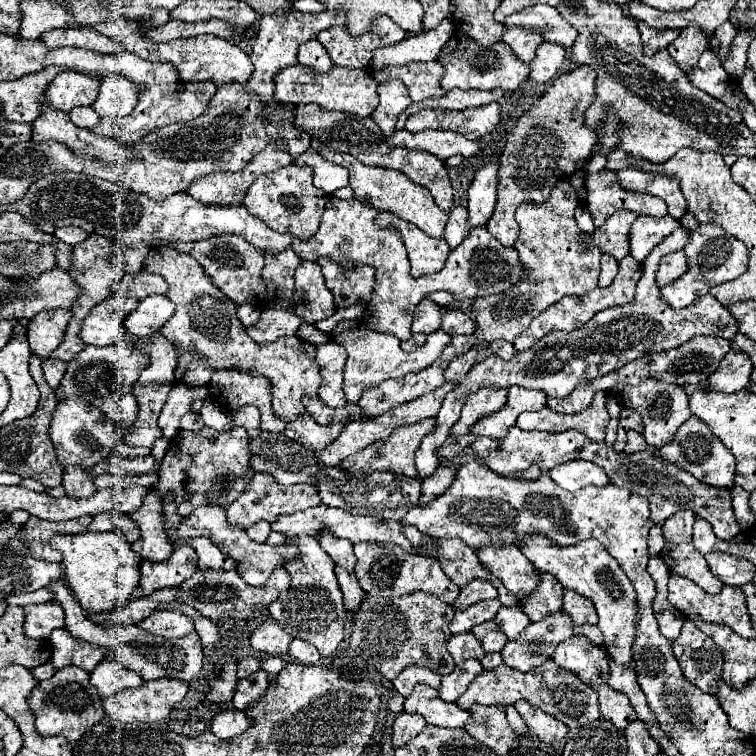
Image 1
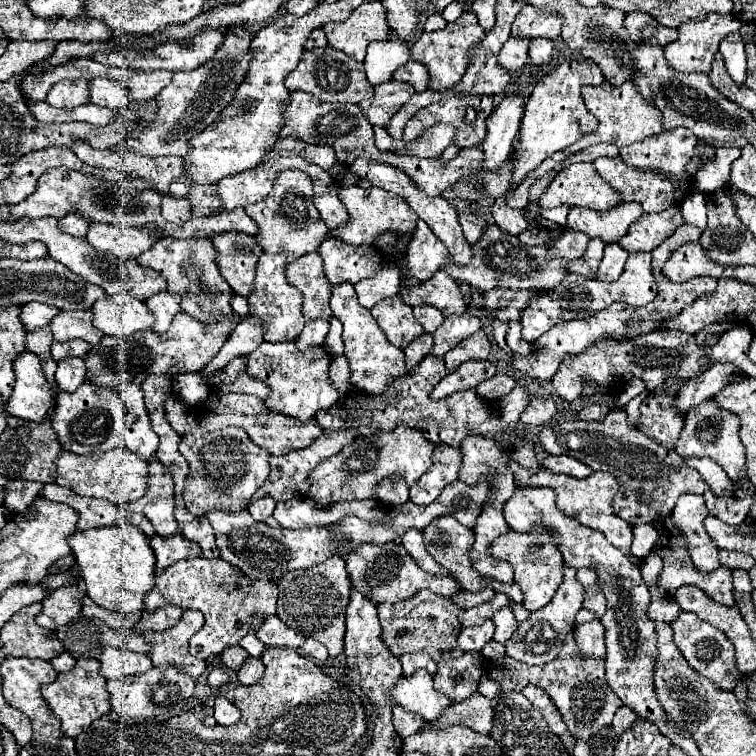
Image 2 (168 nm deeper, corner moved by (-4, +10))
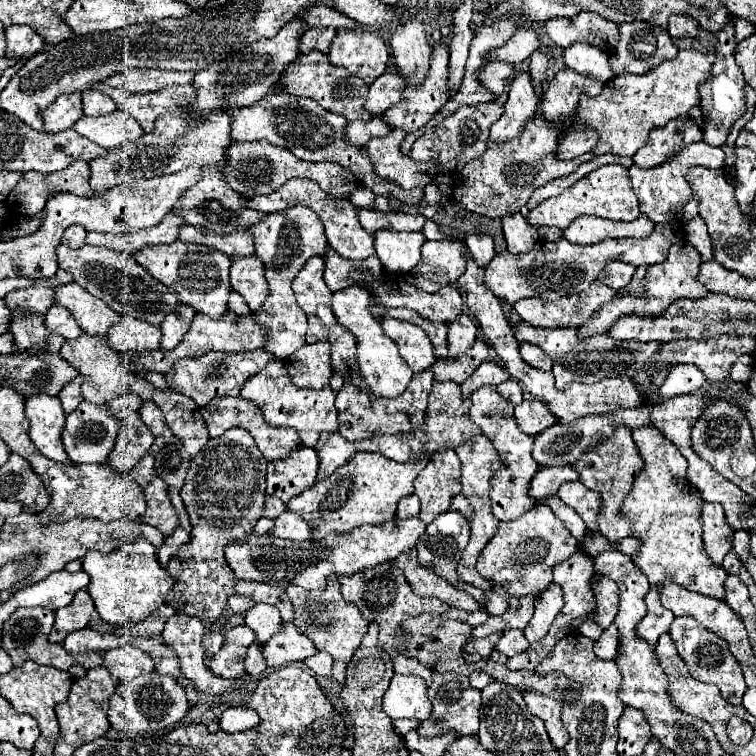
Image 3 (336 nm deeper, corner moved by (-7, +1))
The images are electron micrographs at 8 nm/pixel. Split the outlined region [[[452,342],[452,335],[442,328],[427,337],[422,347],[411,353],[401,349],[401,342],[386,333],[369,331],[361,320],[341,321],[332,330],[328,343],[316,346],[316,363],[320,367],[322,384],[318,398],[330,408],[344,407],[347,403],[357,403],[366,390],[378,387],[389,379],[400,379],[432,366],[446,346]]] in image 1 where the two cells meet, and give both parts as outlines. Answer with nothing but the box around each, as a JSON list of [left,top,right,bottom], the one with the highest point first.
[[330,319,452,404],[315,339,348,408]]

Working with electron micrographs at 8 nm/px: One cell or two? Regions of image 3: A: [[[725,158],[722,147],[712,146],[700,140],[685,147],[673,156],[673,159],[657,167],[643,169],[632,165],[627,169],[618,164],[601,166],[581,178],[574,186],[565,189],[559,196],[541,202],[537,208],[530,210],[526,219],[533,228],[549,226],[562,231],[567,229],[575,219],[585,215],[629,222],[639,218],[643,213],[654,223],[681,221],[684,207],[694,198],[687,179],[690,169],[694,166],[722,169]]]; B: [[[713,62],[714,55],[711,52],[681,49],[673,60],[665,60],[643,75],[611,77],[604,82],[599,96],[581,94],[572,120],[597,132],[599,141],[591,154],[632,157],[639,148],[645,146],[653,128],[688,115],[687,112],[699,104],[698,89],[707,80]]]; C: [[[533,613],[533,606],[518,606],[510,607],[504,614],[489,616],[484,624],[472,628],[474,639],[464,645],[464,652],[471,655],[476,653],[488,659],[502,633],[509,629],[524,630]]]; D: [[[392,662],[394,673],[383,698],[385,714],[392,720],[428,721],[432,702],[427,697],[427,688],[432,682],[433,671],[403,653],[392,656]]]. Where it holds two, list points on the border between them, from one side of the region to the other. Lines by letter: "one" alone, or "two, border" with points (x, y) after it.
A: two, border (628, 169), (629, 182), (637, 198), (639, 209), (642, 212)
B: one
C: two, border (501, 633), (494, 631), (484, 637), (474, 638)
D: two, border (394, 673), (417, 675), (424, 681), (427, 687)

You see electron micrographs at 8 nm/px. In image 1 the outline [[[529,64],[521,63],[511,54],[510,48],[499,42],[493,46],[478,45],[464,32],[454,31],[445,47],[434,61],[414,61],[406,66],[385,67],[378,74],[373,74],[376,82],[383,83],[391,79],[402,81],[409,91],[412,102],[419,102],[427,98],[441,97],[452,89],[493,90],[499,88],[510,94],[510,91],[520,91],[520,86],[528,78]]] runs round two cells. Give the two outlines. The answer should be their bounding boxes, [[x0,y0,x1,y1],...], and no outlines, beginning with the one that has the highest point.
[[436,31,529,94],[373,60,445,102]]

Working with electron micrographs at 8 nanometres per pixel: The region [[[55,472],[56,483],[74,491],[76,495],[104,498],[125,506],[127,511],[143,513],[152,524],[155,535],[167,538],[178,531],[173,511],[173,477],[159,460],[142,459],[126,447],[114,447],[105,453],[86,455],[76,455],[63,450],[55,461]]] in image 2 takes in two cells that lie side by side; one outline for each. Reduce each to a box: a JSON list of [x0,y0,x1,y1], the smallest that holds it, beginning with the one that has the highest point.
[[55,447,148,506],[126,458,178,538]]

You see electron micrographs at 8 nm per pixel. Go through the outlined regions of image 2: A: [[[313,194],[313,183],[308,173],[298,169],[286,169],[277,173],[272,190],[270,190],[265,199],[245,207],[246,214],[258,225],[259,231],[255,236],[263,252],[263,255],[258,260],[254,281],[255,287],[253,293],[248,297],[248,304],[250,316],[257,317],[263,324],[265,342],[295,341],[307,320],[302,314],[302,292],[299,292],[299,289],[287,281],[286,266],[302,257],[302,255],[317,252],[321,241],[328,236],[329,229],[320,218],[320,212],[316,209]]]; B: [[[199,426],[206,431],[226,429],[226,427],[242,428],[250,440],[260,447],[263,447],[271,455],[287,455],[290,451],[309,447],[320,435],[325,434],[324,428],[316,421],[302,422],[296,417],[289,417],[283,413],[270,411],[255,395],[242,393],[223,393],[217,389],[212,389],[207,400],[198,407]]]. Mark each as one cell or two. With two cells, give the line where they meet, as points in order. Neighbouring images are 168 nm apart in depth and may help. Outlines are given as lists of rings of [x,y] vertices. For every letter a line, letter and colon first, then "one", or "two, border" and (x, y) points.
A: one
B: one

